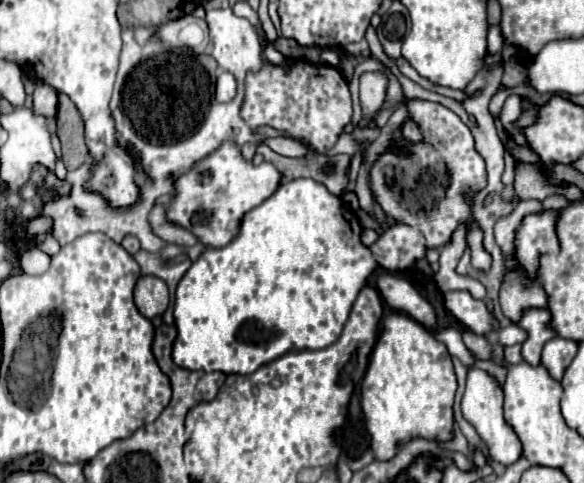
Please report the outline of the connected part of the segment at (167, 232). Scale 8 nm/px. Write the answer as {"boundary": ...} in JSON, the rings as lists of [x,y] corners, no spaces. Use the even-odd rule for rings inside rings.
{"boundary":[[[154,206],[150,210],[150,226],[152,226],[152,232],[162,238],[164,242],[170,242],[170,244],[178,244],[178,246],[194,246],[198,240],[192,232],[180,228],[180,226],[172,226],[166,222],[164,218],[164,206]]]}

